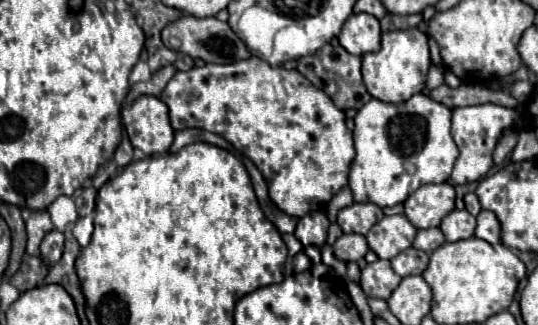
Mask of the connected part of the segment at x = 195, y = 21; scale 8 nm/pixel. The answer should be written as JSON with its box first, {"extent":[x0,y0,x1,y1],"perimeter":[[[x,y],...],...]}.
{"extent":[161,17,249,65],"perimeter":[[[181,17],[177,21],[173,21],[171,25],[167,25],[163,31],[161,31],[161,37],[163,37],[163,43],[165,47],[169,49],[175,49],[177,51],[183,51],[195,59],[203,59],[205,63],[219,63],[219,65],[225,65],[225,63],[235,63],[237,59],[249,59],[249,51],[245,47],[245,43],[231,31],[231,27],[223,21],[219,21],[217,17],[205,17],[205,19],[199,19],[199,17]]]}

